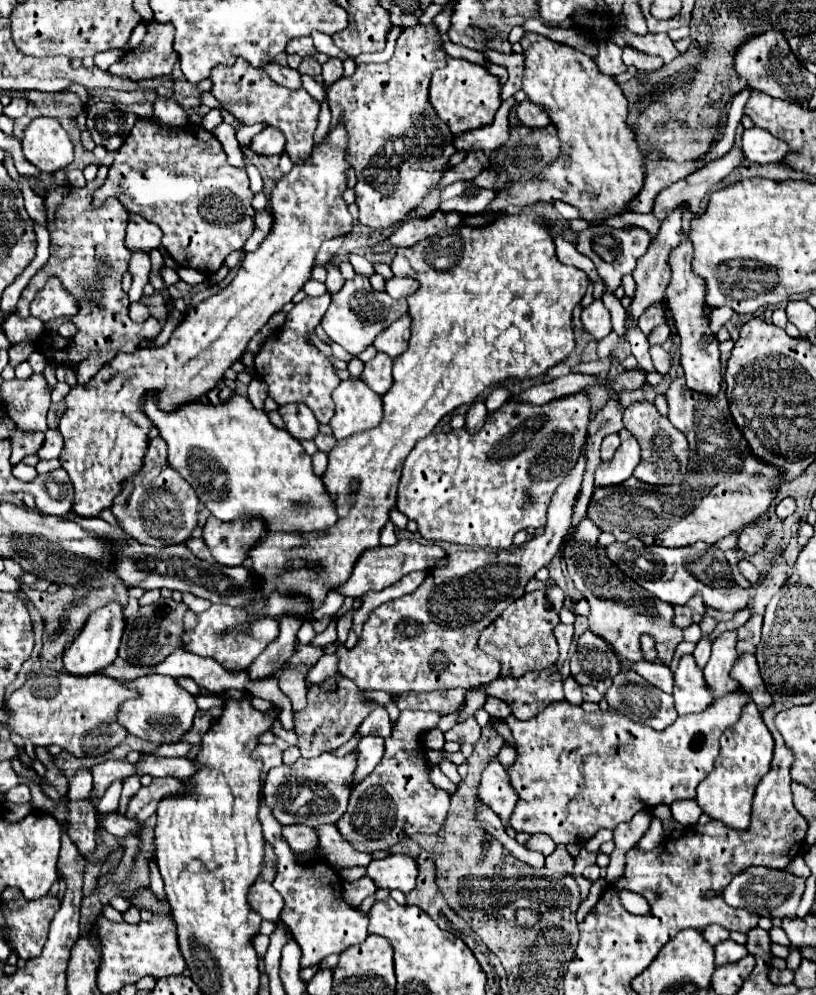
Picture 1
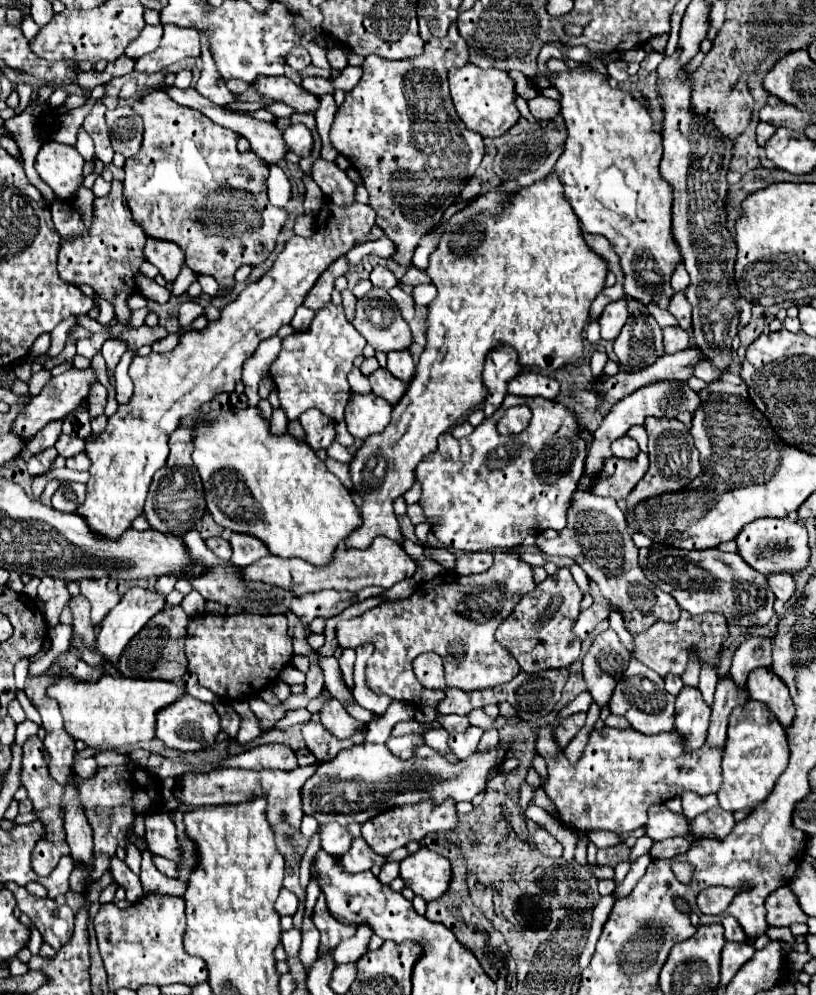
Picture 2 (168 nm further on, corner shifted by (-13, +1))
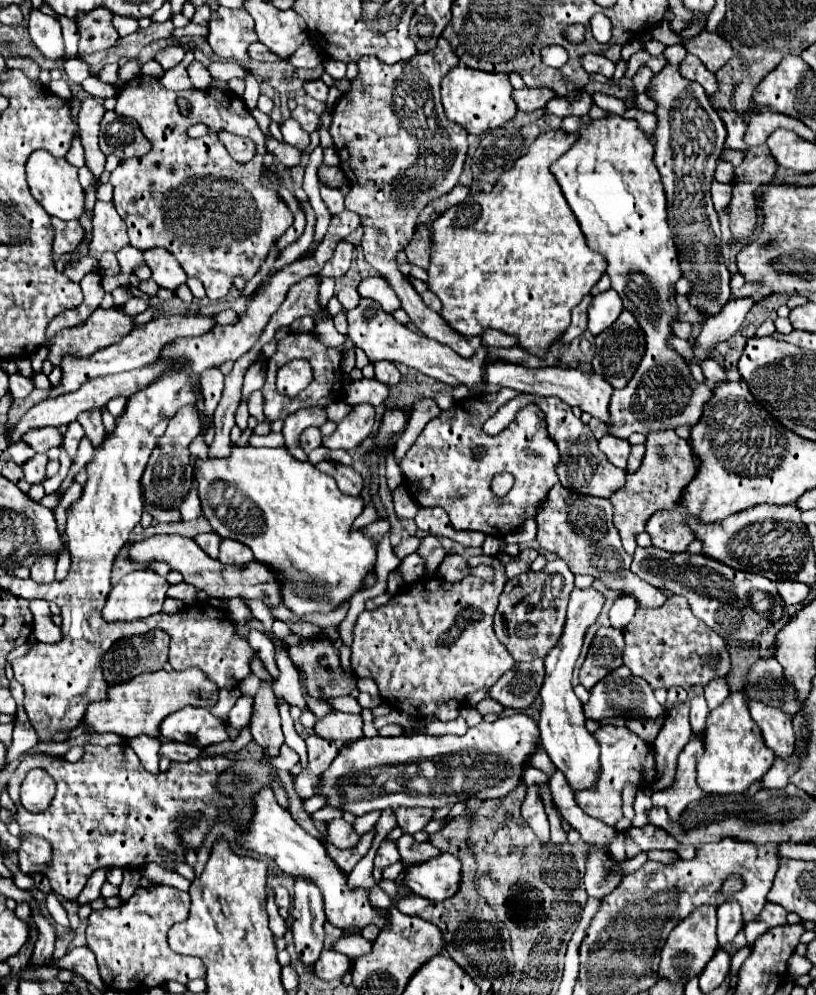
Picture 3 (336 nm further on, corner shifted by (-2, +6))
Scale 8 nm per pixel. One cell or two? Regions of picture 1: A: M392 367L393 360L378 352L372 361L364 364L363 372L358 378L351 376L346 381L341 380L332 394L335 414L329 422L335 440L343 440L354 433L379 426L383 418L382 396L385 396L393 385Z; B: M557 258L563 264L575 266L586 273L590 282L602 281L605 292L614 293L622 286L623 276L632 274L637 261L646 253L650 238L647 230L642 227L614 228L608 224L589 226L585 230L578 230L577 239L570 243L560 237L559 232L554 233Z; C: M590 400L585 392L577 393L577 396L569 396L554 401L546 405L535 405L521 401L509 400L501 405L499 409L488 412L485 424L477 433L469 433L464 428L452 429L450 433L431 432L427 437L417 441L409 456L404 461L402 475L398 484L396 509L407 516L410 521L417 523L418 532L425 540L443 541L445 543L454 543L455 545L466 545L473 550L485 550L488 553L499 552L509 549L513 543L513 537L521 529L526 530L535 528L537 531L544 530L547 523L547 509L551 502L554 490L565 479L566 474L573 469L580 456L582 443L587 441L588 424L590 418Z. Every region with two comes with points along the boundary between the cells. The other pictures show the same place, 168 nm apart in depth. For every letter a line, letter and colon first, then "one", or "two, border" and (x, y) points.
A: two, border (358, 378), (370, 387), (381, 396)
B: two, border (575, 241), (574, 246), (593, 263), (598, 276), (602, 280)
C: one

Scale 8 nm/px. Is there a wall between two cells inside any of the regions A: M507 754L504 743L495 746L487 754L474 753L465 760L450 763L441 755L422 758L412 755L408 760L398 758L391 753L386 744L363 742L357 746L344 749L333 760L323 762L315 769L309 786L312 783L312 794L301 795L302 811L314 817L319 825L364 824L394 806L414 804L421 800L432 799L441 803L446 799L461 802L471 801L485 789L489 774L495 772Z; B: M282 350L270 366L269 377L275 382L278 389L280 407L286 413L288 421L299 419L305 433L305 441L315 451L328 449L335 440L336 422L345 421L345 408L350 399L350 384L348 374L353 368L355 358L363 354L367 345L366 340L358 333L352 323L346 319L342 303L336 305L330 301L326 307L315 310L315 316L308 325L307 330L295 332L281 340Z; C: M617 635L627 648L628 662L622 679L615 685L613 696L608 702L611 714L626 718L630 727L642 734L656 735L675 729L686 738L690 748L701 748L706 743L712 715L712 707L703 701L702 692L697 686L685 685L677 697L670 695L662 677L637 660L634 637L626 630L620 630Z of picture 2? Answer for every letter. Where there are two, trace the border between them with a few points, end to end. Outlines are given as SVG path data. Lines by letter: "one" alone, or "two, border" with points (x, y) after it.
A: one
B: two, border (299, 418), (309, 407), (313, 407), (319, 409), (335, 422)
C: two, border (676, 697), (674, 701), (675, 728)

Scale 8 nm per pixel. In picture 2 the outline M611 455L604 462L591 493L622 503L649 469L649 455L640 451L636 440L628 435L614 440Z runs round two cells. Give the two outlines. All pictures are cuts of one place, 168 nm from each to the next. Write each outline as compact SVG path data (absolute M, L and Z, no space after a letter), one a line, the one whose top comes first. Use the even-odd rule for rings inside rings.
M628 435L621 436L621 438L614 440L614 443L611 445L611 455L618 459L632 460L638 457L640 452L636 440Z
M641 451L638 457L632 460L607 457L591 493L595 496L614 498L622 503L648 469L649 455L646 452Z

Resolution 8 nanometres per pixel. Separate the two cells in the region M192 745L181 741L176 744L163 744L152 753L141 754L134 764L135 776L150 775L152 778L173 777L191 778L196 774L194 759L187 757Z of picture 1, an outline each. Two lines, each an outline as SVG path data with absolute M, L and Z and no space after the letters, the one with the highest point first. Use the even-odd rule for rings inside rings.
M181 741L176 744L166 743L159 746L154 752L152 752L152 754L159 755L160 757L185 757L191 747L192 745L190 743L186 743L186 741Z
M143 753L134 764L135 776L150 775L152 778L173 777L191 778L196 774L197 766L189 757L163 757L152 753Z

